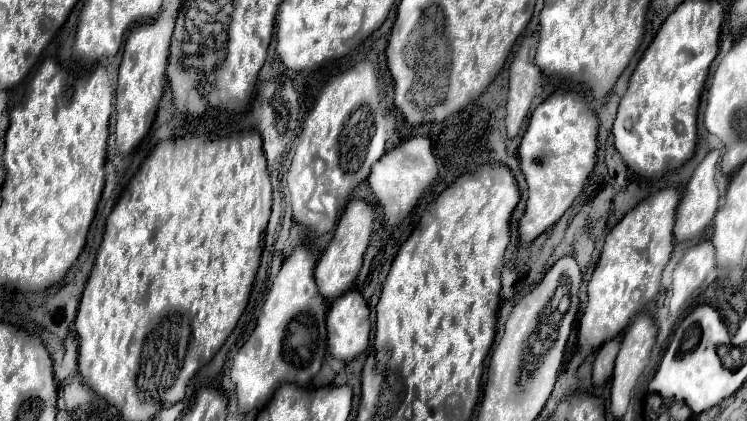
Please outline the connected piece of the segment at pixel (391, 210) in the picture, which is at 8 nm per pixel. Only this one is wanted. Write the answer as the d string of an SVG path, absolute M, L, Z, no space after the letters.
M414 136L404 140L394 150L386 152L374 166L368 176L368 184L372 194L384 208L384 218L388 224L400 224L408 212L416 206L422 192L434 182L438 176L438 166L430 150L430 140L424 136Z

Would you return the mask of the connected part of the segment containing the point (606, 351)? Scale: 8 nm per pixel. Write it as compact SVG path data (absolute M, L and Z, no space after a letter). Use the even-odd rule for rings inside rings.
M612 338L600 346L596 360L594 360L594 368L592 368L592 380L596 386L604 384L612 376L612 368L614 368L618 350L620 350L620 338Z

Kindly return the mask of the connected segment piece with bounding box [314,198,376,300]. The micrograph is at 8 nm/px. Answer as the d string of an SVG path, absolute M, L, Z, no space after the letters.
M354 198L348 202L348 206L346 206L346 210L340 216L340 222L336 226L334 238L332 238L330 246L326 248L326 252L322 254L320 262L316 264L316 270L314 270L318 290L326 300L334 300L354 286L354 280L362 268L364 252L366 252L366 248L370 244L370 236L374 232L374 220L376 220L374 208L368 202L364 202L360 198Z

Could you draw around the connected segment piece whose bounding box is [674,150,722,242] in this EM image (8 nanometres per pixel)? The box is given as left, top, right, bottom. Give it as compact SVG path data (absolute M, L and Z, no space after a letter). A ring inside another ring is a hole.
M710 150L706 158L698 164L686 186L686 196L682 196L680 206L676 210L674 238L678 242L698 238L716 214L718 188L714 174L720 156L722 156L720 150Z

